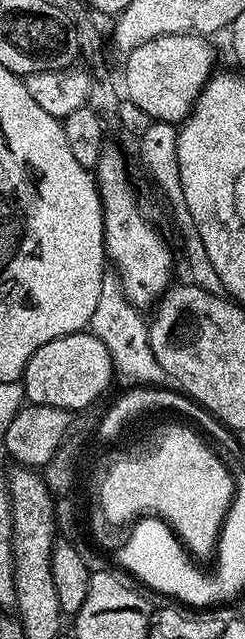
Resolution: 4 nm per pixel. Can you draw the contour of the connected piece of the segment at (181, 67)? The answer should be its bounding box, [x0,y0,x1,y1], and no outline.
[126,35,216,124]

